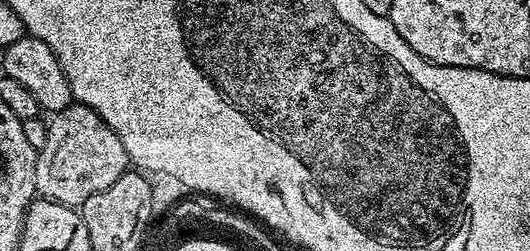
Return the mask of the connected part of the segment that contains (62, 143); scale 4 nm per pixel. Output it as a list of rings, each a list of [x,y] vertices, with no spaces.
[[[72,102],[70,107],[54,112],[47,123],[45,145],[37,153],[37,177],[34,178],[36,194],[43,199],[68,207],[81,207],[93,193],[107,189],[117,177],[129,170],[129,160],[125,153],[125,145],[121,145],[121,137],[101,119],[93,109],[83,103]]]

